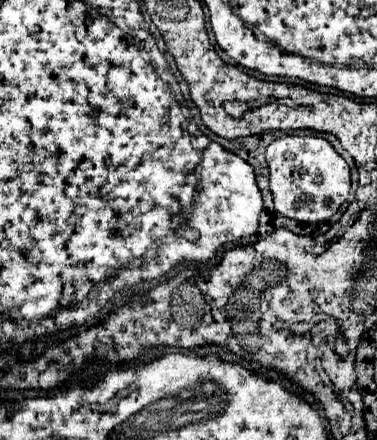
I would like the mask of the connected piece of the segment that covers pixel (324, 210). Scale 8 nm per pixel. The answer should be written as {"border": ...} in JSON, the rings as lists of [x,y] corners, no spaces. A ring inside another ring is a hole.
{"border":[[[287,134],[273,140],[265,150],[269,166],[269,188],[273,192],[275,210],[297,222],[325,222],[341,204],[345,204],[351,188],[349,164],[321,136]]]}

